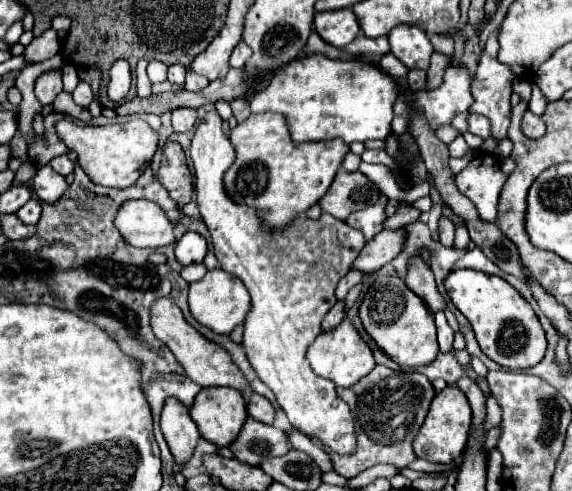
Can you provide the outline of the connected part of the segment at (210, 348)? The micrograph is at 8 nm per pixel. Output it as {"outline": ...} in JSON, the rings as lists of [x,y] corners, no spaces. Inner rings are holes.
{"outline":[[[158,299],[154,301],[152,305],[152,311],[150,311],[152,319],[152,329],[154,329],[154,335],[174,353],[174,357],[178,359],[178,363],[184,367],[186,375],[198,383],[200,387],[232,387],[240,393],[248,393],[252,395],[254,391],[250,391],[250,383],[246,383],[242,379],[242,373],[238,371],[236,363],[232,361],[230,353],[220,347],[218,343],[206,339],[202,333],[198,333],[182,315],[182,311],[170,301],[170,299]]]}

